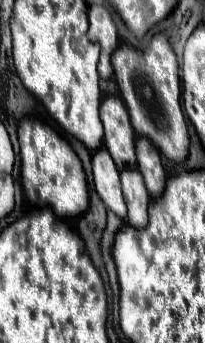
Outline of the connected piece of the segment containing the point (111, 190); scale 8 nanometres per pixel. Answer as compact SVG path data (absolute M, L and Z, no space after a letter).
M101 146L93 154L93 176L95 176L95 190L99 198L105 202L105 206L115 212L121 220L127 218L127 206L121 194L121 184L119 184L119 170L109 158L109 150Z

